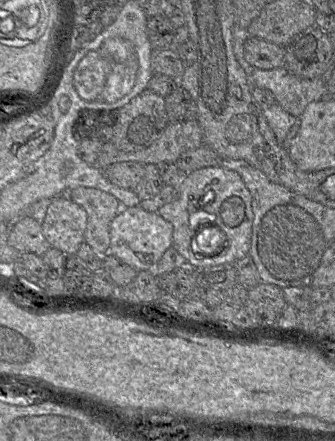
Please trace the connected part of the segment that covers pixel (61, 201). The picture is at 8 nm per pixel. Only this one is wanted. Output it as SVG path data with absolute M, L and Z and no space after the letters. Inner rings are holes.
M60 195L51 199L41 227L51 247L75 255L84 242L87 213L67 195Z

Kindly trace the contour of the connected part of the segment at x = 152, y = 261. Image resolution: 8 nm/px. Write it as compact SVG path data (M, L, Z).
M140 205L122 207L110 223L109 253L137 271L153 271L165 251L173 246L173 226L158 212L148 212Z

